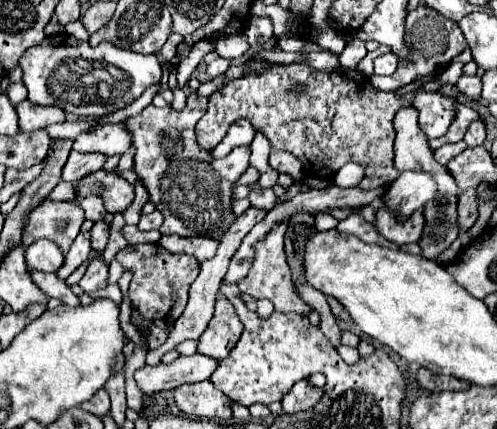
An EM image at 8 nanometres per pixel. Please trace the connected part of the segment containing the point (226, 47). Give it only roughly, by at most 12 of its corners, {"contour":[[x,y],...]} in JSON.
{"contour":[[245,34],[225,36],[215,42],[217,54],[241,60],[249,44]]}

